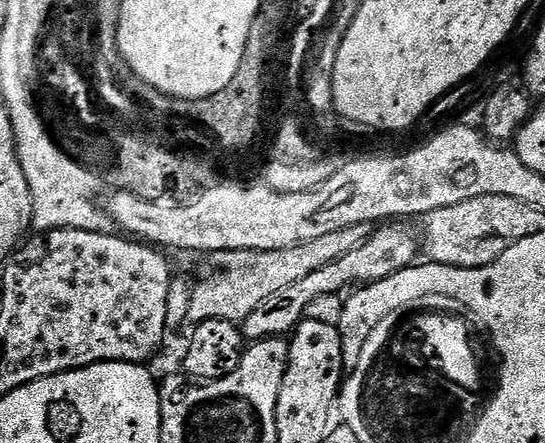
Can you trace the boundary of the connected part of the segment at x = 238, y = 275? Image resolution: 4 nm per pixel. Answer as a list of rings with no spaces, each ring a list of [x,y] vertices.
[[[364,226],[348,227],[278,251],[216,252],[212,259],[217,268],[210,275],[205,275],[193,283],[189,323],[196,325],[212,319],[226,319],[238,325],[244,324],[246,317],[261,306],[263,301],[267,301],[271,293],[279,293],[279,289],[295,285],[295,281],[307,277],[307,273],[315,273],[315,269],[323,269],[331,265],[331,261],[339,261],[339,257],[361,246],[366,238],[367,231]]]

